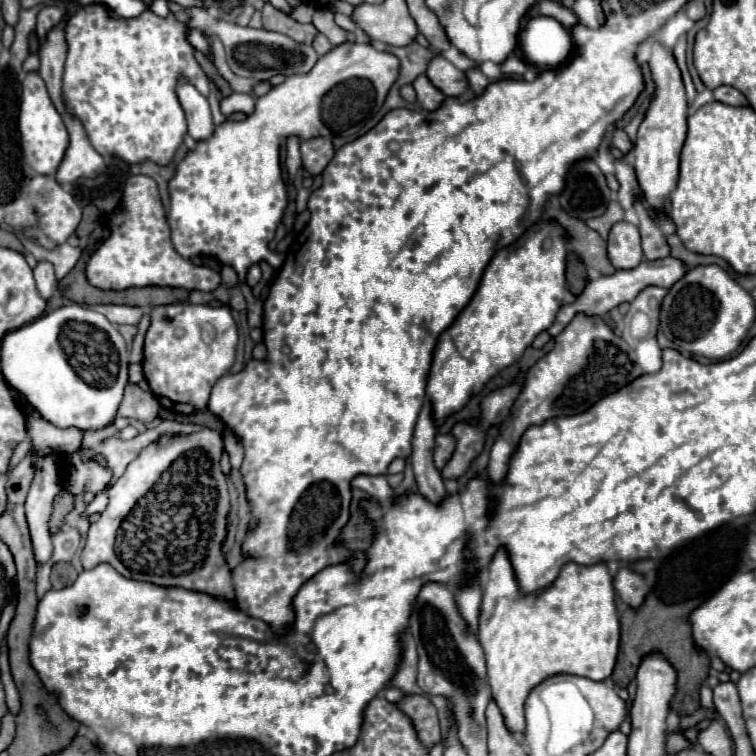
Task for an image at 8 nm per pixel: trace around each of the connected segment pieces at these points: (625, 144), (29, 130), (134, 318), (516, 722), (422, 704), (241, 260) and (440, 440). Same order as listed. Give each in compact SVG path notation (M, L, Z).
M613 129L613 133L611 133L611 143L613 143L623 155L627 155L629 151L633 151L633 143L631 143L631 139L627 137L627 133L625 133L623 129Z
M27 73L22 82L22 92L19 109L19 131L21 131L21 149L23 157L29 163L29 167L39 175L55 175L65 149L69 145L69 133L63 125L61 115L57 113L55 105L49 99L49 93L45 89L43 79L39 73Z
M95 305L95 311L103 313L113 325L137 325L145 309L129 305Z
M499 549L485 571L485 579L487 581L483 585L485 589L483 589L477 639L487 659L491 697L495 699L495 703L499 703L499 711L511 733L525 731L523 703L527 695L531 693L531 689L539 685L541 681L545 681L547 677L553 677L557 673L579 675L591 681L603 681L611 677L615 659L617 659L617 649L619 649L619 619L617 619L617 609L615 609L613 577L609 575L605 563L597 563L589 567L567 563L561 569L559 577L545 591L529 595L531 599L525 601L525 597L519 593L509 557L503 549Z
M405 695L399 703L399 709L409 715L415 723L415 729L419 733L419 739L427 745L433 747L435 743L441 741L441 731L439 731L439 719L437 719L437 709L427 697L421 695Z
M345 41L333 47L327 55L319 57L315 67L305 75L291 75L281 85L271 87L271 91L259 97L255 105L255 113L245 121L225 121L215 127L215 133L207 141L199 141L197 149L187 153L187 157L179 163L175 177L169 183L171 193L171 209L169 209L169 225L171 239L175 249L185 257L193 255L211 255L221 263L231 265L239 275L239 289L247 297L247 323L249 327L261 327L263 323L263 301L255 301L249 285L245 283L245 273L253 263L266 261L272 267L280 269L285 261L284 255L269 249L269 241L275 235L275 225L283 219L287 207L288 194L286 182L281 179L279 169L279 141L287 135L297 135L301 139L311 137L351 137L355 135L363 123L373 117L391 85L399 77L399 59L387 51L377 51L371 43L351 43Z
M445 433L445 435L437 435L437 443L435 443L435 453L433 453L433 459L435 459L435 467L437 469L443 469L445 463L451 459L455 451L455 437L451 433Z

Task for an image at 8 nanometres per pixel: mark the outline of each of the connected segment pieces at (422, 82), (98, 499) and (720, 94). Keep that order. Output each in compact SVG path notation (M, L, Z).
M419 75L419 77L415 79L413 87L415 87L415 91L417 91L417 101L419 101L427 111L435 111L435 109L443 103L443 99L445 99L445 95L443 95L437 87L431 85L431 81L427 79L427 75Z
M106 492L97 493L93 503L87 507L87 515L91 513L102 513L108 505L108 495Z
M727 85L717 87L713 91L713 95L715 95L715 101L721 101L725 105L735 105L735 107L747 107L749 105L747 99L745 99L745 95L741 91L737 91L733 87L727 87Z

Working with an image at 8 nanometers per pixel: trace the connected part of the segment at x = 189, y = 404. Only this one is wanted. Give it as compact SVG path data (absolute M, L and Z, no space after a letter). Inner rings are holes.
M175 303L151 309L143 373L161 407L193 413L207 407L211 387L235 363L237 327L226 305Z

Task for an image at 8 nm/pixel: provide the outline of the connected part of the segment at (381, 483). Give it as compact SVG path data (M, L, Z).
M357 475L351 481L351 485L361 489L361 491L365 491L365 493L369 493L371 497L375 497L377 501L383 501L383 503L387 503L391 499L391 495L393 495L385 475L375 475L375 477L371 477L371 475Z

